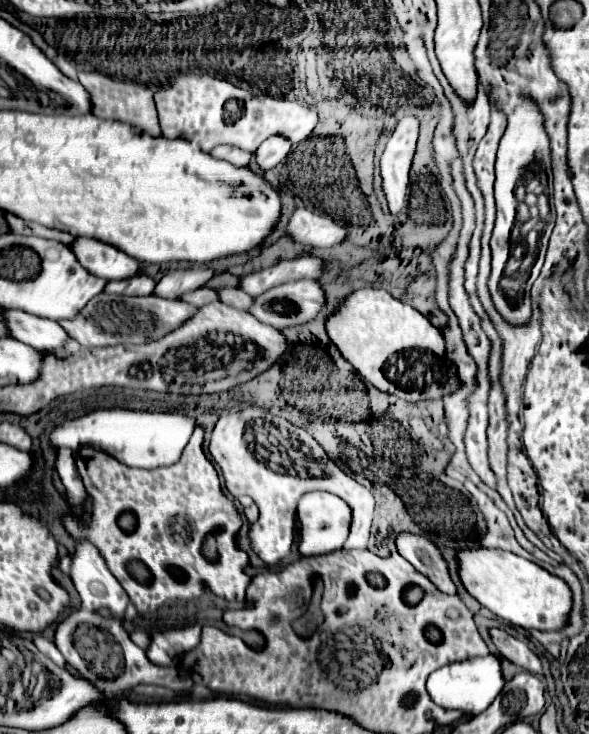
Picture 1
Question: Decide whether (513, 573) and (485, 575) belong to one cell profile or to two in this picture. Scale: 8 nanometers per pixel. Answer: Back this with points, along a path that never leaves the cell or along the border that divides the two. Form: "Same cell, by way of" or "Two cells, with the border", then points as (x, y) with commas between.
Same cell, by way of (499, 577)

